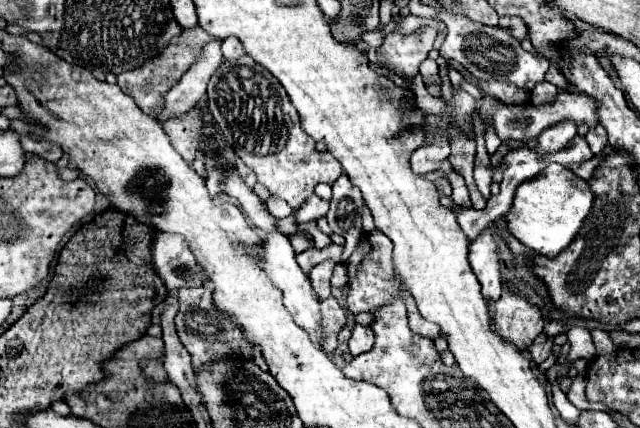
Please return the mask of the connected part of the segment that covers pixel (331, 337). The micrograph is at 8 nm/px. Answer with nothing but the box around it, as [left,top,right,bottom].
[320,297,346,353]

